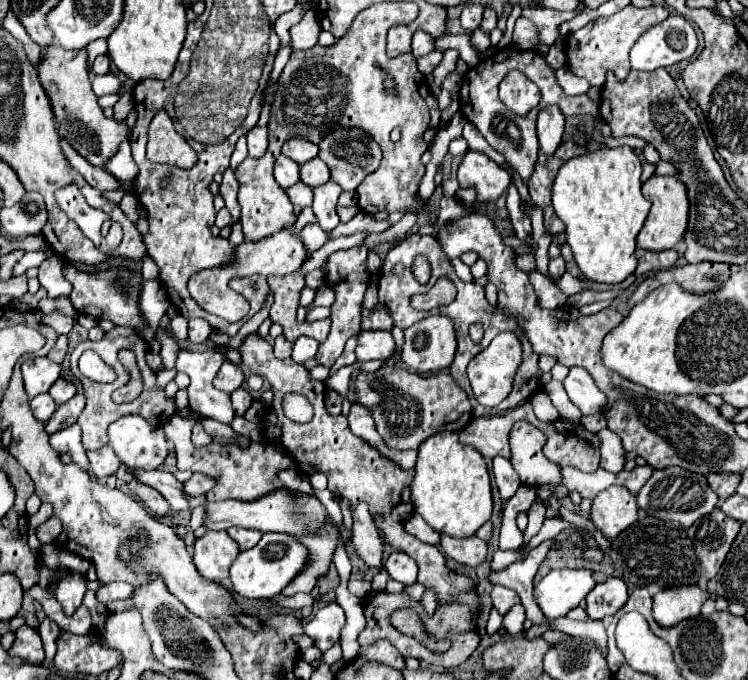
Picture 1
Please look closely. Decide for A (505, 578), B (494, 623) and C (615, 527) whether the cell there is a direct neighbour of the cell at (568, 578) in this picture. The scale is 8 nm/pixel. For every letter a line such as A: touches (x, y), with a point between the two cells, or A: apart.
A: touches (538, 605)
B: apart
C: apart

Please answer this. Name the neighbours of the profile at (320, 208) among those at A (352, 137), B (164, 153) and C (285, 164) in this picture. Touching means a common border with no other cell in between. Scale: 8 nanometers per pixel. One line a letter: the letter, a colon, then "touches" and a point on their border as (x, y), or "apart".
A: touches (338, 184)
B: apart
C: apart

